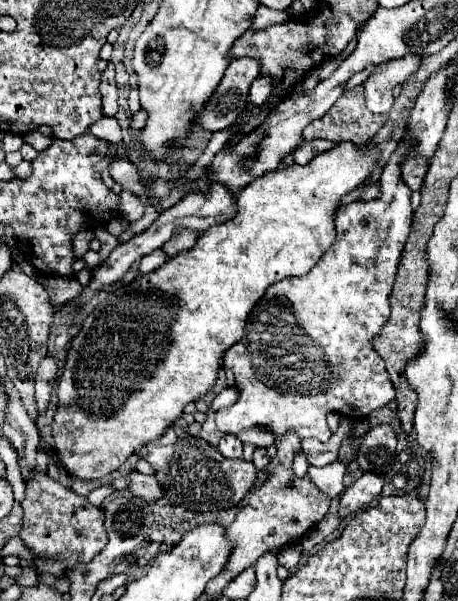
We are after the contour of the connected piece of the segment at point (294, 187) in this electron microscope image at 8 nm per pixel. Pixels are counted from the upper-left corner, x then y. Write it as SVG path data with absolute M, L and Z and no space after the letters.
M342 142L342 144L334 146L332 150L328 150L324 154L318 154L306 166L292 164L288 168L280 168L276 172L268 172L268 174L256 178L252 184L248 184L246 188L242 188L238 192L238 200L236 200L238 216L234 220L228 220L224 224L216 224L214 228L208 228L204 234L198 236L198 242L194 244L192 250L180 252L178 256L170 258L164 266L160 266L158 270L154 270L154 272L150 272L146 276L138 276L130 284L120 286L116 292L100 298L98 306L84 320L82 330L72 340L72 346L70 346L68 356L66 356L64 372L58 378L58 408L56 408L54 420L52 420L54 462L56 462L56 466L66 470L68 474L80 478L80 480L100 480L106 474L118 470L128 460L128 456L132 456L140 446L160 438L170 428L170 424L176 418L182 416L182 410L184 410L184 406L188 402L204 398L204 394L214 388L214 382L216 382L218 370L220 370L220 360L222 360L224 352L230 346L234 346L236 342L242 340L244 324L246 324L252 308L256 306L256 302L264 296L266 288L270 288L270 284L276 284L278 280L284 280L284 278L290 278L290 276L304 276L306 272L312 270L316 260L320 260L320 256L334 244L334 238L336 238L334 212L340 206L340 198L350 194L354 188L358 188L358 186L362 186L366 182L366 178L370 176L372 168L376 164L376 156L378 156L378 148L364 150L364 148L356 148L354 144Z

